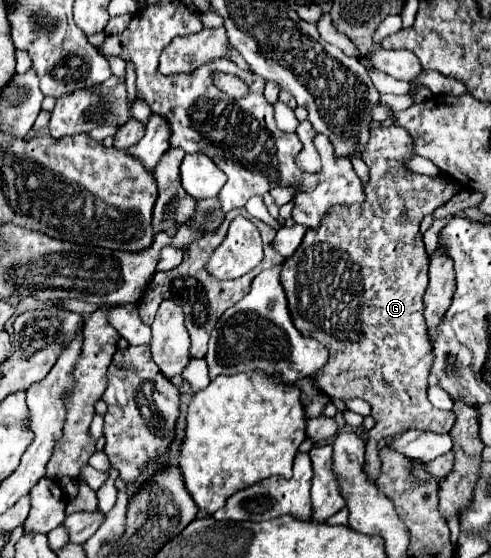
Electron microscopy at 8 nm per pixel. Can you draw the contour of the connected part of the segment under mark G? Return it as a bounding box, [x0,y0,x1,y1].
[282,126,458,482]

